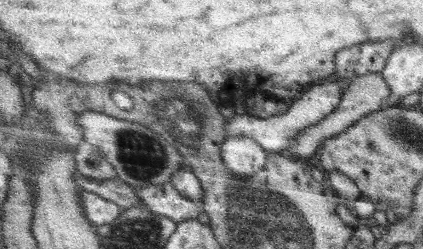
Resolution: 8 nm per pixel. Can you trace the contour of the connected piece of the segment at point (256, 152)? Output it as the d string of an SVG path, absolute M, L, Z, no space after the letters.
M230 137L220 144L220 156L235 178L250 177L267 163L267 151L252 137Z

